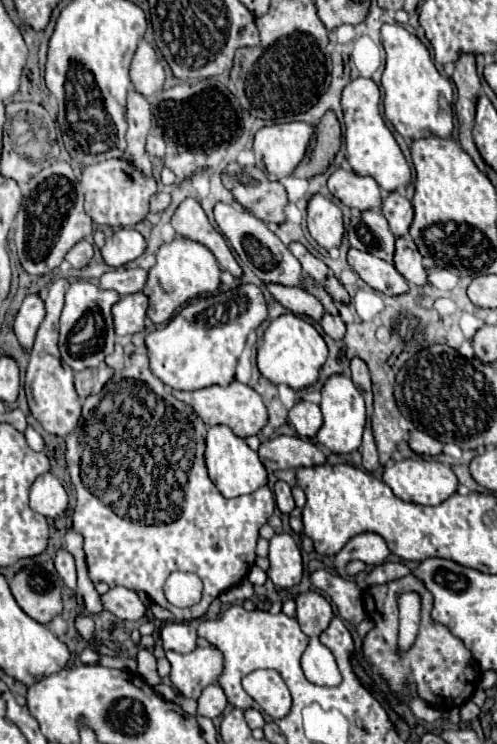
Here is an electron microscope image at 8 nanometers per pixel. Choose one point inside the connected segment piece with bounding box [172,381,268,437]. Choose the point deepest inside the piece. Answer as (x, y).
(237, 405)

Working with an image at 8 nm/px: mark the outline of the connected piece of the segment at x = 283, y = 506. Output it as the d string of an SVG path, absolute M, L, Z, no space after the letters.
M278 481L276 487L274 487L274 495L276 495L276 505L278 505L278 509L280 509L284 515L290 515L296 505L294 505L294 499L292 499L292 493L290 493L288 483Z

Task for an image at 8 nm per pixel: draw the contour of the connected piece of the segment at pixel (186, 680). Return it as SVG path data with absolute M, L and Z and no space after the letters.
M196 647L192 653L166 651L166 659L172 665L172 687L192 699L198 699L206 685L218 683L218 673L222 671L224 661L216 647Z

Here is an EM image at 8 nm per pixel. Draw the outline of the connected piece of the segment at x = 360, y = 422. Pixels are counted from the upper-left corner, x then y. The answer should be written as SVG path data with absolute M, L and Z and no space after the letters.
M330 375L322 387L322 401L320 409L324 415L324 423L316 435L316 441L320 447L332 451L332 453L350 453L360 447L362 431L366 423L366 407L360 391L352 383L348 375Z

